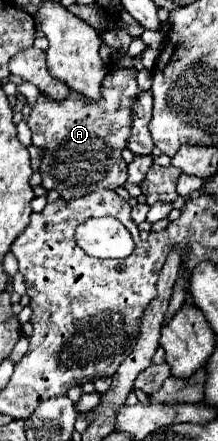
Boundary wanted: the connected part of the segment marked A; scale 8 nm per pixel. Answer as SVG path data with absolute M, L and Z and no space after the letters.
M111 65L101 93L101 99L91 101L71 91L65 103L49 103L45 95L39 95L27 119L33 133L33 145L45 149L39 169L43 187L57 191L65 201L97 189L117 189L127 181L127 163L123 161L121 151L131 137L133 103L141 93L137 87L137 69Z

